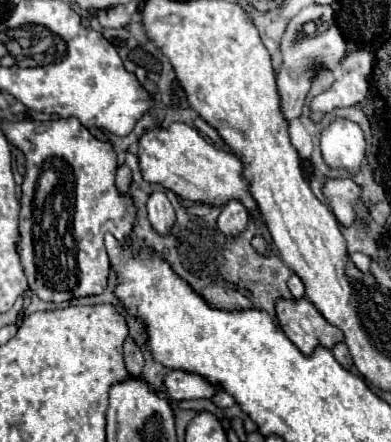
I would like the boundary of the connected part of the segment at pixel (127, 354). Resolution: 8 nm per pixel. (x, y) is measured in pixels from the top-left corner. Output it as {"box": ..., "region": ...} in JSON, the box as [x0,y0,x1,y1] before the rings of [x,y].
{"box":[124,338,144,378],"region":[[[128,338],[126,344],[124,344],[124,364],[126,364],[126,370],[130,376],[138,378],[142,374],[142,366],[144,366],[144,358],[142,358],[142,352],[140,348]]]}

